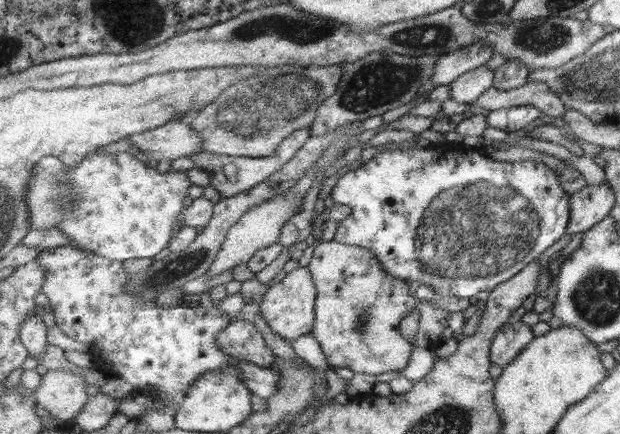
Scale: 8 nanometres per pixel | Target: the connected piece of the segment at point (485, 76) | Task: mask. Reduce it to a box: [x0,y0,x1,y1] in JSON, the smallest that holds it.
[452,65,494,104]

